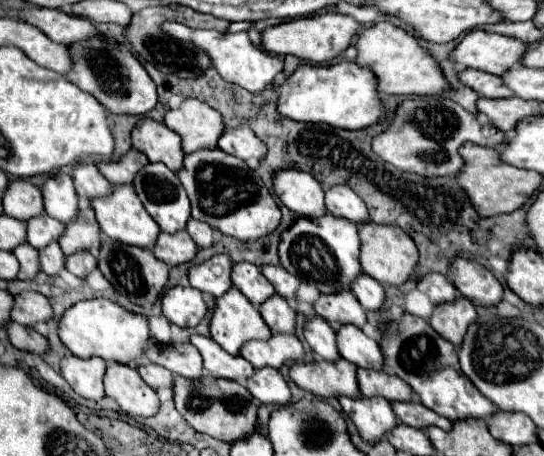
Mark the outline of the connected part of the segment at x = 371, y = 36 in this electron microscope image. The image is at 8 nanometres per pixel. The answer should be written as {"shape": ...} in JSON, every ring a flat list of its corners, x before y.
{"shape":[[389,21,377,23,369,29,363,29,357,35,357,63,375,71,379,79,379,91,387,95,441,95,451,91,451,83,445,79,441,65,435,57,405,29,395,27]]}

